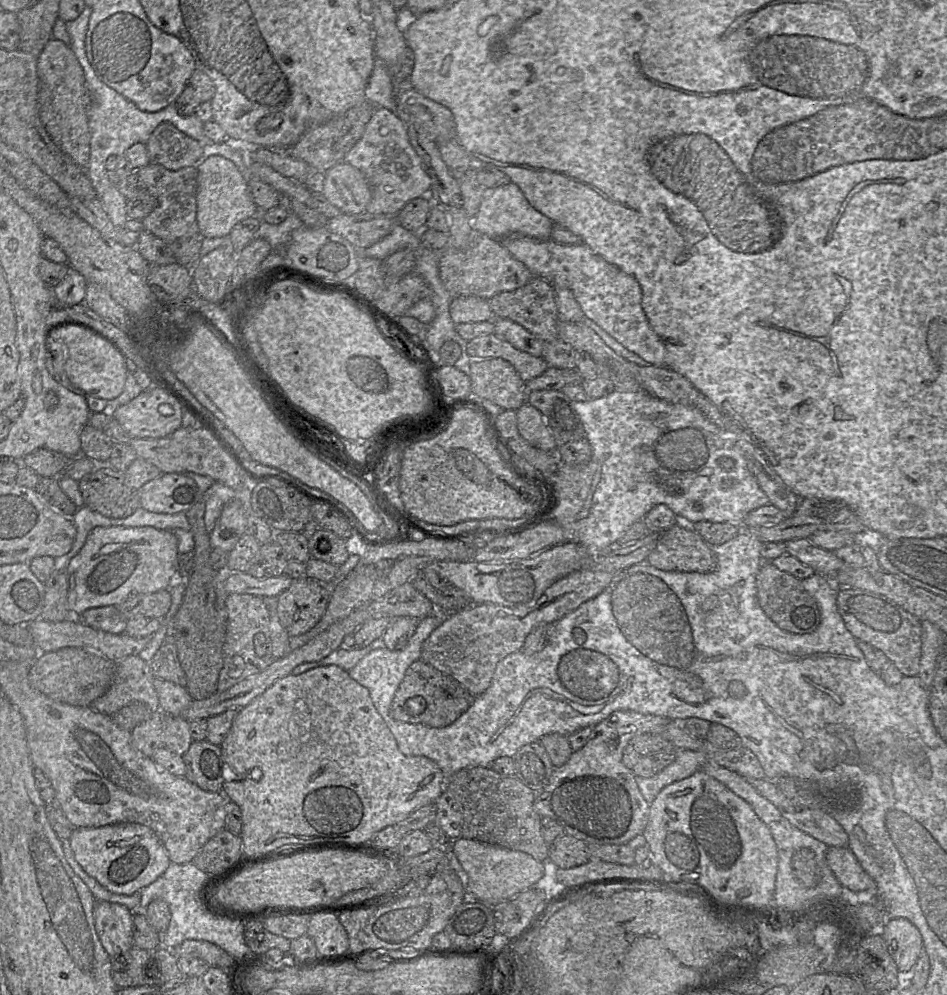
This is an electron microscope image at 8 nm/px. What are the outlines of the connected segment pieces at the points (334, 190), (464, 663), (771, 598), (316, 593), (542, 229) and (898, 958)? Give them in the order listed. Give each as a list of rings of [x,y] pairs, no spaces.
[[[342,161],[325,172],[322,195],[342,214],[358,215],[371,201],[371,188],[357,168]]]
[[[578,570],[553,583],[533,605],[511,608],[493,603],[483,603],[471,605],[464,610],[449,614],[448,618],[423,643],[421,659],[454,678],[474,696],[480,696],[489,688],[498,663],[507,655],[520,651],[528,634],[538,624],[555,623],[583,603],[593,599],[609,586],[615,574]]]
[[[762,562],[757,575],[757,597],[765,614],[781,629],[806,634],[814,632],[821,622],[817,601],[803,587],[799,578],[778,569],[772,562]]]
[[[313,578],[293,579],[292,584],[278,595],[277,614],[290,636],[298,636],[312,629],[324,615],[331,596],[331,584]]]
[[[514,183],[486,188],[478,213],[472,222],[474,232],[498,241],[511,234],[522,234],[541,241],[549,240],[553,226],[554,223],[548,217],[530,205],[521,189]]]
[[[888,918],[878,932],[902,976],[906,976],[924,952],[918,928],[906,918]]]

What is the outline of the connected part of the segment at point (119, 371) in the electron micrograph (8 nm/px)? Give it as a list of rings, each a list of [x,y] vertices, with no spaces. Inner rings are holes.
[[[74,325],[60,327],[54,335],[57,342],[65,344],[65,373],[72,385],[84,392],[84,396],[111,400],[123,392],[127,379],[126,358],[104,335]]]

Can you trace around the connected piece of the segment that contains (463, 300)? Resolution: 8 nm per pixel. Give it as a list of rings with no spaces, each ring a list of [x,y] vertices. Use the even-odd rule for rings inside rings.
[[[477,296],[455,297],[449,312],[455,324],[490,321],[495,317],[489,301]]]

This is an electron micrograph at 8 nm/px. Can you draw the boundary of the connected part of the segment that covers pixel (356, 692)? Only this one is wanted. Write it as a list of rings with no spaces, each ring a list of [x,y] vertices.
[[[337,665],[316,667],[299,675],[291,673],[276,680],[262,694],[237,711],[220,749],[228,766],[228,779],[223,783],[221,793],[240,808],[242,829],[239,836],[242,841],[242,853],[251,856],[285,843],[327,840],[348,843],[370,842],[383,828],[402,823],[419,808],[436,802],[447,783],[447,778],[435,761],[425,756],[406,756],[399,750],[392,732],[374,706],[368,689],[353,679],[348,671]]]

